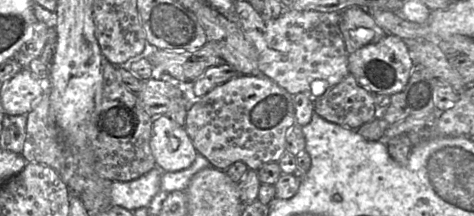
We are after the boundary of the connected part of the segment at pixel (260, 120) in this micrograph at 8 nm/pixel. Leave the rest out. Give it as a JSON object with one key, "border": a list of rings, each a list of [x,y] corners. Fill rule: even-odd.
{"border":[[[239,75],[210,90],[190,105],[188,103],[184,129],[197,153],[205,157],[211,167],[226,170],[235,162],[243,162],[248,169],[278,162],[285,153],[286,135],[296,124],[293,95],[262,75]]]}

